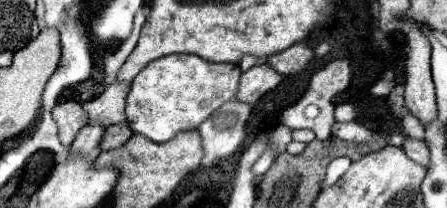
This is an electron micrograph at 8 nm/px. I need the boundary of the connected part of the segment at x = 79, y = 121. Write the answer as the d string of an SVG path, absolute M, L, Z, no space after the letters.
M75 100L57 104L53 108L53 118L55 118L57 126L59 126L59 140L61 140L63 146L71 146L77 132L89 122L87 112Z

